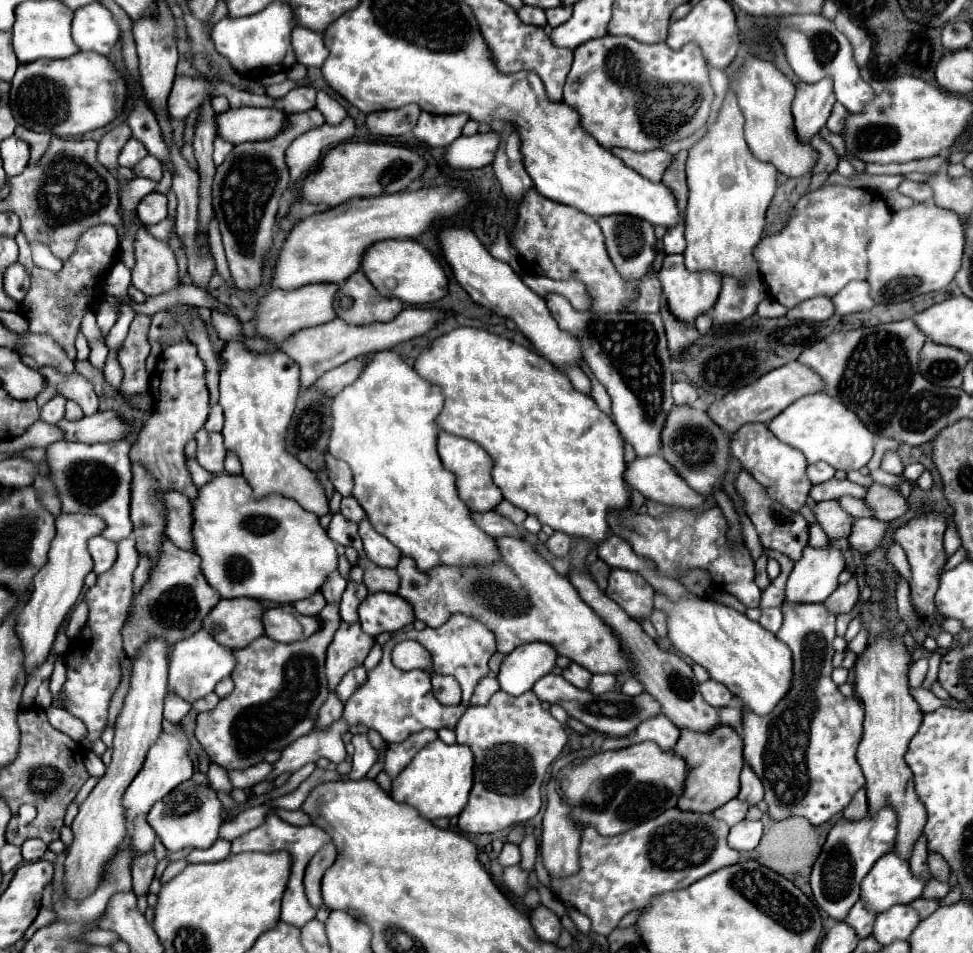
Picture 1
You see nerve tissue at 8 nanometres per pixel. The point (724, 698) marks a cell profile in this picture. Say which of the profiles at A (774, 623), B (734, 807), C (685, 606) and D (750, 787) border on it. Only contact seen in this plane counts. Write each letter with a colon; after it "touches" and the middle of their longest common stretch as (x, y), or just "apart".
A: apart
B: apart
C: touches (724, 686)
D: apart

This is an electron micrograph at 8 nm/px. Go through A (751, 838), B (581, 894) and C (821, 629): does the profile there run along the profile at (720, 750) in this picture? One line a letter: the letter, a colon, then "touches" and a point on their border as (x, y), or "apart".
A: apart
B: touches (692, 811)
C: touches (742, 748)

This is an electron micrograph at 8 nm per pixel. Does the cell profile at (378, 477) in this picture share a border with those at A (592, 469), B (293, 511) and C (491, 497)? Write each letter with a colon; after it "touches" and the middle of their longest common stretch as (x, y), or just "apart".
A: touches (440, 390)
B: apart
C: touches (453, 473)

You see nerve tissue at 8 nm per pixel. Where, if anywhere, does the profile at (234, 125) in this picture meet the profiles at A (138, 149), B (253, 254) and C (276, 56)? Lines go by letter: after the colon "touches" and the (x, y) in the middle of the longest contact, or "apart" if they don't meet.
A: apart
B: touches (268, 137)
C: apart

